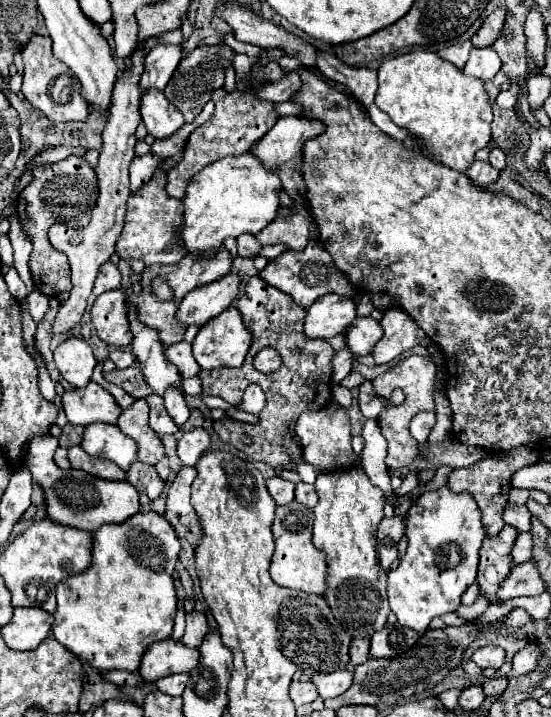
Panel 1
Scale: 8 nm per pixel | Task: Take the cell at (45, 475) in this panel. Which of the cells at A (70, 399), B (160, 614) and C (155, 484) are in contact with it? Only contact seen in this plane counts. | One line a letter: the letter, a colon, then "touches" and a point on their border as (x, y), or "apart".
A: apart
B: touches (118, 523)
C: touches (132, 485)

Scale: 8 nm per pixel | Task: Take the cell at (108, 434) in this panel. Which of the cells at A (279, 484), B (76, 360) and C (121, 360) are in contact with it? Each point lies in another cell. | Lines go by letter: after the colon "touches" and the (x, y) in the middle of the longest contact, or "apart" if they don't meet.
A: apart
B: apart
C: apart

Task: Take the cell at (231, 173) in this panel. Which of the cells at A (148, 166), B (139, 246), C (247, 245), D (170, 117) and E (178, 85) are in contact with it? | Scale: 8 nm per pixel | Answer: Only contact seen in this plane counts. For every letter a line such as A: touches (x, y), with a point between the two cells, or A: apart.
A: apart
B: touches (182, 227)
C: touches (245, 233)
D: apart
E: apart

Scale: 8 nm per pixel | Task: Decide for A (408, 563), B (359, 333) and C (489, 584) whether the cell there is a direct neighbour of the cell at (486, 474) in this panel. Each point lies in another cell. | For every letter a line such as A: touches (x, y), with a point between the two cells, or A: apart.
A: touches (475, 502)
B: apart
C: touches (497, 533)

